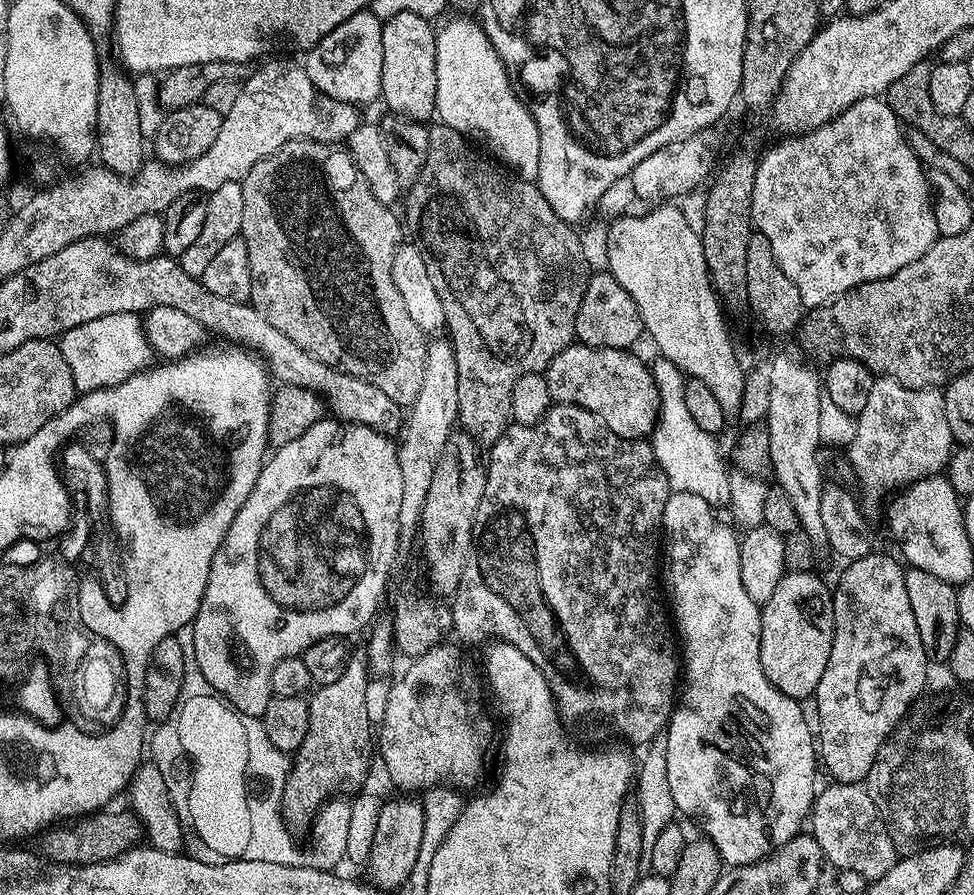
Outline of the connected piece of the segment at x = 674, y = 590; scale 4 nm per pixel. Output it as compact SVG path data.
M672 492L669 495L668 501L666 502L666 510L664 511L664 526L662 529L662 540L666 545L668 544L668 592L666 588L666 596L670 601L670 612L674 617L674 628L678 633L679 643L682 645L682 691L679 693L678 699L675 701L672 716L668 720L666 725L666 743L668 746L668 761L666 762L666 774L670 781L670 794L674 798L676 803L677 813L682 817L693 816L694 819L700 823L700 828L705 837L710 840L716 841L716 849L720 855L721 860L724 861L725 865L737 868L743 864L753 864L758 862L764 856L769 856L771 852L781 848L786 842L790 842L790 838L794 838L801 831L800 828L805 827L806 821L809 819L812 804L816 801L816 793L818 791L818 783L816 784L816 768L818 772L818 744L814 739L814 728L808 720L804 717L805 705L801 701L790 698L786 694L782 694L782 690L778 690L768 679L766 674L762 670L762 658L760 657L760 610L761 605L754 602L754 598L750 598L750 594L746 594L746 586L742 586L742 570L738 570L738 554L740 553L740 542L737 533L732 533L722 521L719 520L717 509L713 508L711 504L707 504L703 498L698 498L698 494L686 494L685 492Z

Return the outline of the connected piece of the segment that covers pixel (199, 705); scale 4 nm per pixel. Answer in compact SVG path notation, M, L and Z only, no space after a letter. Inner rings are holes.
M187 624L174 633L178 642L182 642L182 654L186 656L186 674L182 690L192 690L192 698L186 702L182 710L180 720L180 734L186 744L186 748L196 758L196 786L198 790L192 790L192 795L186 804L192 806L192 814L196 816L191 827L199 831L204 840L214 844L231 846L236 844L241 849L250 842L253 830L252 802L248 785L248 772L244 770L246 760L246 740L242 726L238 722L236 708L233 708L230 698L226 694L220 694L218 700L212 696L202 696L202 688L206 688L202 682L206 678L198 670L196 660L192 656L192 626ZM198 692L198 694L196 694ZM224 704L224 706L222 706ZM226 708L232 708L226 710Z

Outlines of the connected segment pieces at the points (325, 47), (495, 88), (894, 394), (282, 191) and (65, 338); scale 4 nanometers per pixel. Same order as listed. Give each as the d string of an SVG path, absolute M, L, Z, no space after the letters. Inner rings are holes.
M365 10L346 18L342 26L334 26L326 38L322 38L314 47L307 49L308 60L303 61L304 69L308 71L310 82L322 90L330 98L338 98L338 102L350 102L357 106L372 104L381 99L380 79L382 78L382 21L371 10Z
M456 14L451 18L453 20L438 28L438 56L442 61L439 69L442 112L444 108L442 122L450 126L450 130L458 130L465 138L471 138L477 145L485 144L497 161L505 160L509 169L517 168L512 170L518 173L519 179L535 181L538 174L538 126L527 104L508 81L502 58L498 58L498 50L494 50L490 38L484 33L483 23L468 14Z
M886 375L873 379L866 410L856 417L854 442L846 448L848 464L862 487L887 494L903 490L916 480L943 473L953 451L940 388L907 388Z
M291 140L290 142L286 142L286 146L274 150L274 154L262 158L262 162L255 164L254 167L244 175L242 181L242 226L240 227L239 235L246 242L246 254L250 254L250 286L252 287L252 299L250 303L252 307L258 310L258 314L262 314L262 318L266 318L266 322L270 322L270 326L282 330L282 334L286 334L286 338L291 338L293 342L298 342L298 346L302 346L302 350L314 354L322 362L329 364L330 367L342 368L352 376L357 376L366 382L370 382L374 386L378 386L378 390L383 390L389 398L394 398L396 404L411 406L415 402L415 399L418 398L419 391L422 388L422 380L425 377L426 371L429 341L426 339L426 333L418 330L418 326L414 326L414 318L410 318L410 313L406 310L406 302L402 302L402 294L398 294L398 286L394 286L394 282L392 281L392 256L402 243L402 237L400 237L402 224L398 216L398 221L396 221L396 216L392 211L393 209L389 207L389 205L378 202L378 198L374 198L374 194L370 194L370 190L366 186L366 178L362 178L362 174L358 170L356 163L352 161L352 155L348 152L347 147L337 146L336 144L323 144L317 140Z
M135 312L106 314L102 318L94 318L94 322L82 322L82 326L74 326L74 330L59 337L58 343L80 394L126 382L126 378L149 367L154 360L141 317Z

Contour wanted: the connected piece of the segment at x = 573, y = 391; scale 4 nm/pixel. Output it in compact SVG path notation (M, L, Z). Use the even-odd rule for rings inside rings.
M573 342L562 354L558 354L548 367L544 369L546 386L550 386L553 401L561 404L577 404L590 414L594 414L614 434L622 438L639 440L651 437L652 429L656 427L656 418L660 415L660 391L656 388L656 379L652 376L652 369L643 364L632 350L625 350L620 346L605 346L591 348L579 342Z

